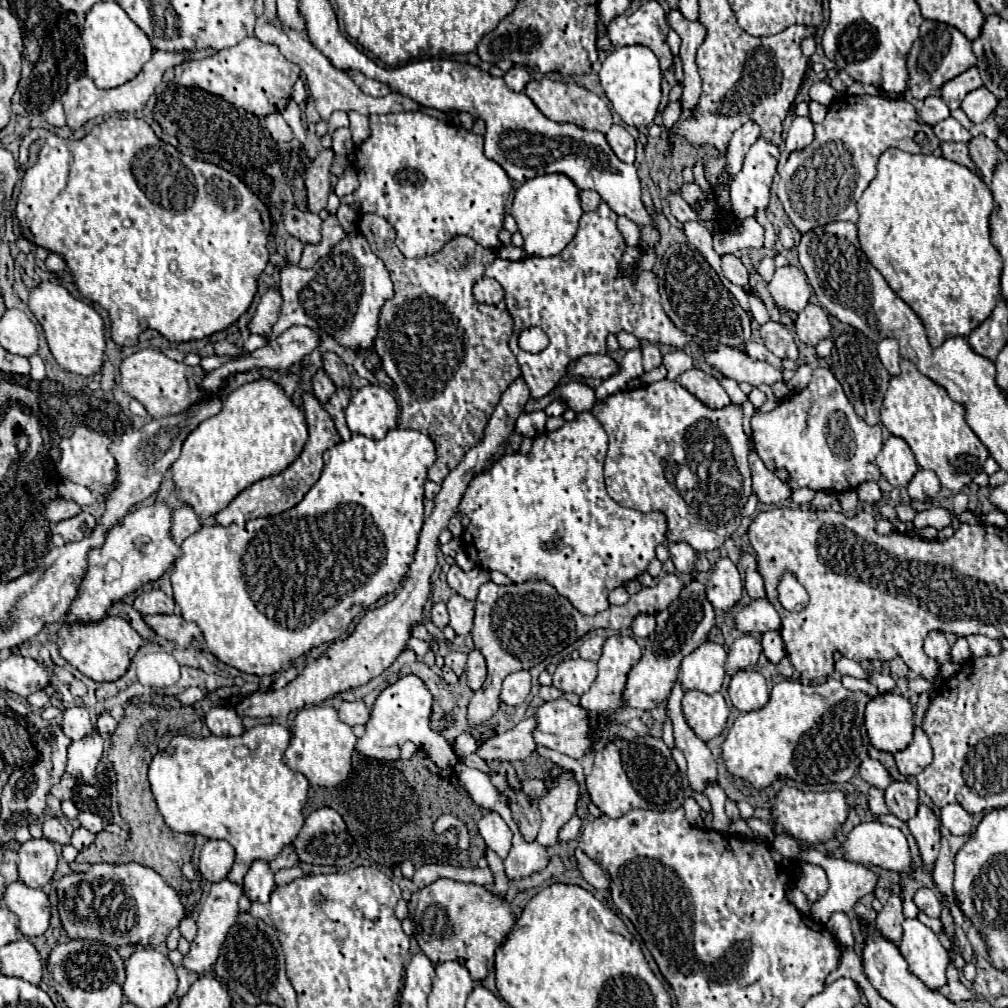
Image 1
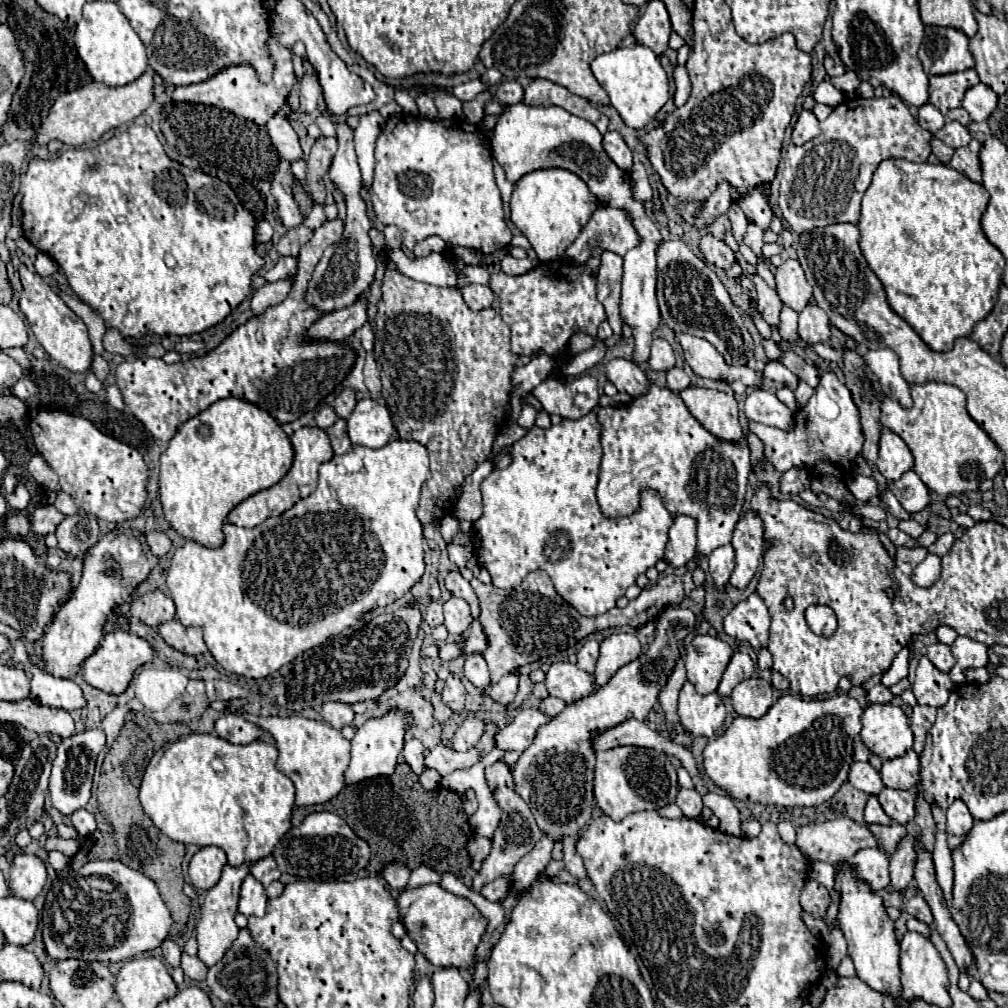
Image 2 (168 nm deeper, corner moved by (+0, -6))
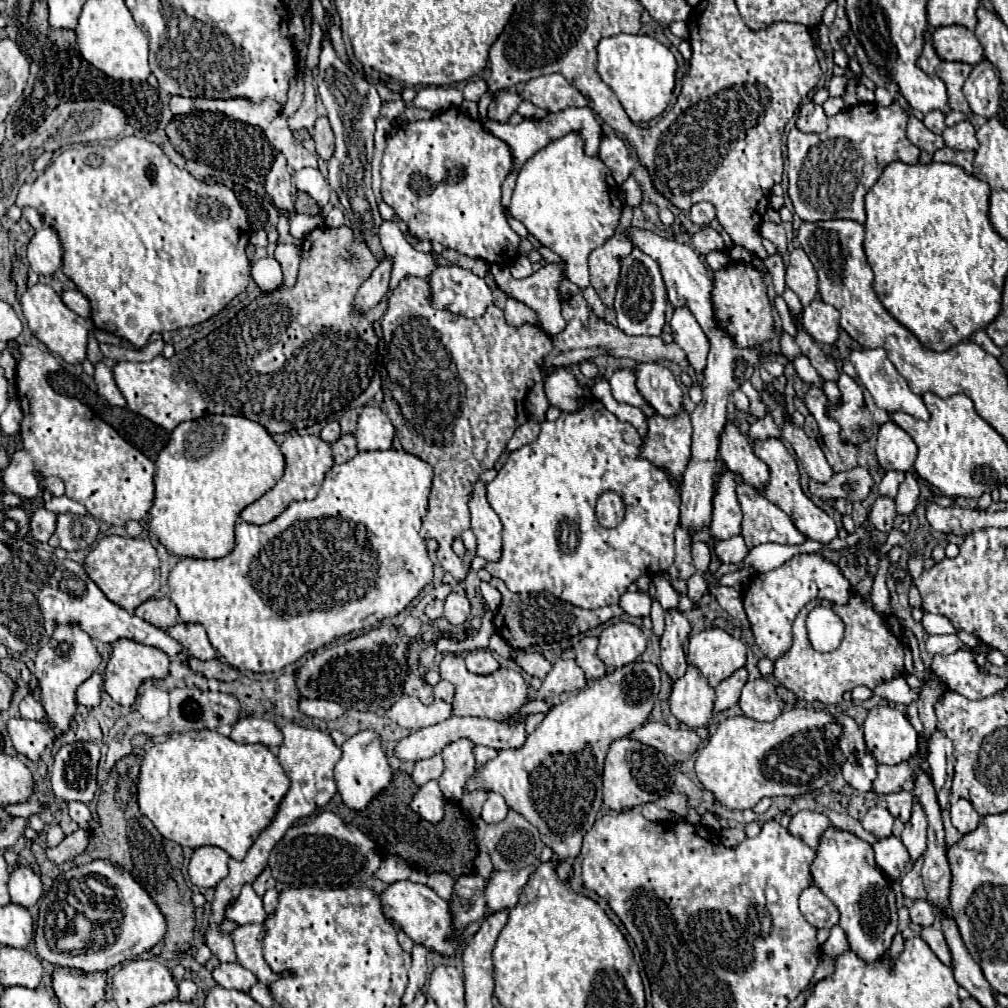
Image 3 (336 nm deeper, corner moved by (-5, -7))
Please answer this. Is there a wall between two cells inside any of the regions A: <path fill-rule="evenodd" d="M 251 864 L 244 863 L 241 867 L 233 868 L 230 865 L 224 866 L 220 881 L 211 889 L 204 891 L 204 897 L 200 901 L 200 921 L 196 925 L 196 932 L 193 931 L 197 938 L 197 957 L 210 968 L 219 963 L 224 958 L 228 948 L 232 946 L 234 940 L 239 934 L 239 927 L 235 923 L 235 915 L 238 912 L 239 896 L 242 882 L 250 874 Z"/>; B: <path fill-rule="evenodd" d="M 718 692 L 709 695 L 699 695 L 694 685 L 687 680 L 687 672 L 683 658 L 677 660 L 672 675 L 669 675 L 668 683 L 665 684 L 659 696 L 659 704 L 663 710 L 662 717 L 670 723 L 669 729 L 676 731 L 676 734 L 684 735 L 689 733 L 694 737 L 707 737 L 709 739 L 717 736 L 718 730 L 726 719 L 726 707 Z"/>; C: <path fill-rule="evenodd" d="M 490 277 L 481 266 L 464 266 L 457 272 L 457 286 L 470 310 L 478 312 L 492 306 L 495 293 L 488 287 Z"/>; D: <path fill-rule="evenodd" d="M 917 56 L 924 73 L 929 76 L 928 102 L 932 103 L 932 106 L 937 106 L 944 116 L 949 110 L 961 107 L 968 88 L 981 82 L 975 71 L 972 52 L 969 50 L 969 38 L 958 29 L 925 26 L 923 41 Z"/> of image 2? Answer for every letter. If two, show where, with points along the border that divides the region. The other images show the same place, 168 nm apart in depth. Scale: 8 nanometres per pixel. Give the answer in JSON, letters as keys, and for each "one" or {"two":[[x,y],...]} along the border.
{"A":"one","B":{"two":[[687,680],[679,690],[676,712],[686,732]]},"C":{"two":[[487,285],[472,283],[459,286]]},"D":{"two":[[974,68],[948,74],[935,74],[929,78]]}}

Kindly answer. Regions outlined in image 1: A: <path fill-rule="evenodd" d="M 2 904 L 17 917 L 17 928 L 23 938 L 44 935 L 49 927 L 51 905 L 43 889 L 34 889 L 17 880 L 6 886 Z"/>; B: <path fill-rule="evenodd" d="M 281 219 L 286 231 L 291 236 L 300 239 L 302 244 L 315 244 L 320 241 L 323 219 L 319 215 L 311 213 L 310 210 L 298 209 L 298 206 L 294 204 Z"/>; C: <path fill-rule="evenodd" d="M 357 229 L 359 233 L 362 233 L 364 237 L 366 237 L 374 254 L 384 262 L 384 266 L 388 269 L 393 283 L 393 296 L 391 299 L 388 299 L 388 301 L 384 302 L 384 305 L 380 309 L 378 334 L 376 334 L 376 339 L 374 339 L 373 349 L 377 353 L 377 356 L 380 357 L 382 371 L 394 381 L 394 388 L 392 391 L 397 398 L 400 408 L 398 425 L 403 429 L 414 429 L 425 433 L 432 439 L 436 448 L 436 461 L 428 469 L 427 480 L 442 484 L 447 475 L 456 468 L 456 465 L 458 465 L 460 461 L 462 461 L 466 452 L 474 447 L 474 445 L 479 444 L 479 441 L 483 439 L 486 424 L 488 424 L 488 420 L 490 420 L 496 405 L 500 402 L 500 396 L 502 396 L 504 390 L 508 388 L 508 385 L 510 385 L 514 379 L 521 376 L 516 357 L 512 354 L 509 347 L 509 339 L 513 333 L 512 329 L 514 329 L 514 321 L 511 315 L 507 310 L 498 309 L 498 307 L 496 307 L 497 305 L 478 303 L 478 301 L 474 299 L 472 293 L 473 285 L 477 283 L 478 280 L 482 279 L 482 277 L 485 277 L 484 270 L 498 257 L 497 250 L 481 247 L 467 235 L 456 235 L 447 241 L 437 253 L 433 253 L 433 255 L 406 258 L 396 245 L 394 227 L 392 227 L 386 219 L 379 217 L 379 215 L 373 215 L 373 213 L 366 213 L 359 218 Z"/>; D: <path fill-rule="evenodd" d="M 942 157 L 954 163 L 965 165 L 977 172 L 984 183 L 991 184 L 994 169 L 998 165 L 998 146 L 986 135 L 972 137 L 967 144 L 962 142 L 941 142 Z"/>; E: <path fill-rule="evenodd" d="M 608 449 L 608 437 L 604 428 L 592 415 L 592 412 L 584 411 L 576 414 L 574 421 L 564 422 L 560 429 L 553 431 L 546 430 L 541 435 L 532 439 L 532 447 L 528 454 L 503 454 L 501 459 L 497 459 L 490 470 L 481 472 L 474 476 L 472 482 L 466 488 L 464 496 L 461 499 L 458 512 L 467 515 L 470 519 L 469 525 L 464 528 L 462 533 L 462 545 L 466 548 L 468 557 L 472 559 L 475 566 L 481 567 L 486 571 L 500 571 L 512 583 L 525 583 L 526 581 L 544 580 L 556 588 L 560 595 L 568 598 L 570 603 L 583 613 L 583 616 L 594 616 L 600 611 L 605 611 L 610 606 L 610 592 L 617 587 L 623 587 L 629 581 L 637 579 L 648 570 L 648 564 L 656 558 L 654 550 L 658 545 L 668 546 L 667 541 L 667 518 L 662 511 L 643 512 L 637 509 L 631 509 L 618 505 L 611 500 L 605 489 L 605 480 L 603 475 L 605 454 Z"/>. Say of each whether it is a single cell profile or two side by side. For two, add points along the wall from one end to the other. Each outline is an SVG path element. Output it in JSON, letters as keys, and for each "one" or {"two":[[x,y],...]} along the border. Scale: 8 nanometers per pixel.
{"A":"one","B":"one","C":"one","D":{"two":[[967,144],[969,158],[977,171]]},"E":"one"}

